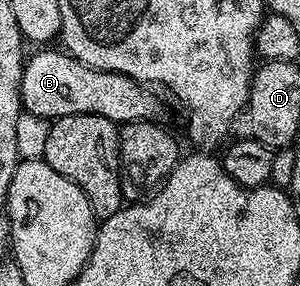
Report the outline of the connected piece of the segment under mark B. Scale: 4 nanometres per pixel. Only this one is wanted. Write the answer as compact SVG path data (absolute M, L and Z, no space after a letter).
M52 46L29 55L24 61L24 73L22 74L22 108L23 111L37 115L38 118L49 122L60 119L61 116L73 116L74 114L94 114L107 120L113 120L116 125L134 124L137 122L156 122L161 119L164 112L164 104L155 96L153 89L147 84L130 78L126 74L117 72L103 72L97 68L86 66L81 60L76 60L68 55L67 51L55 52Z

